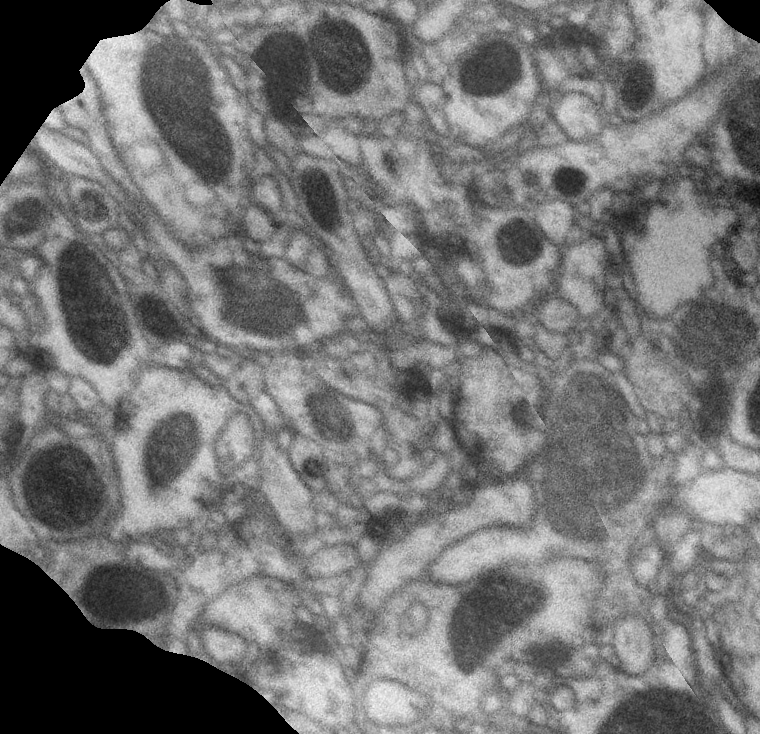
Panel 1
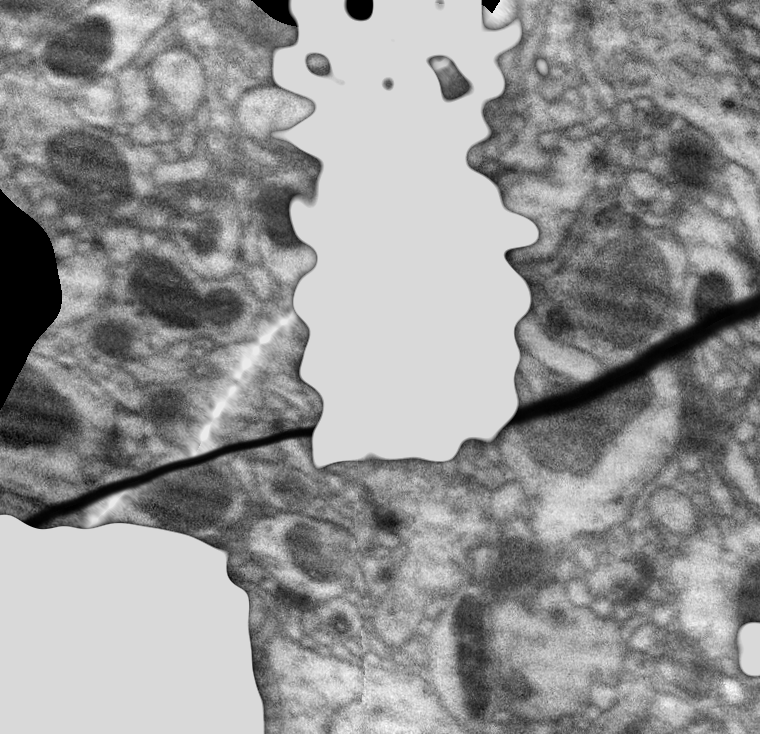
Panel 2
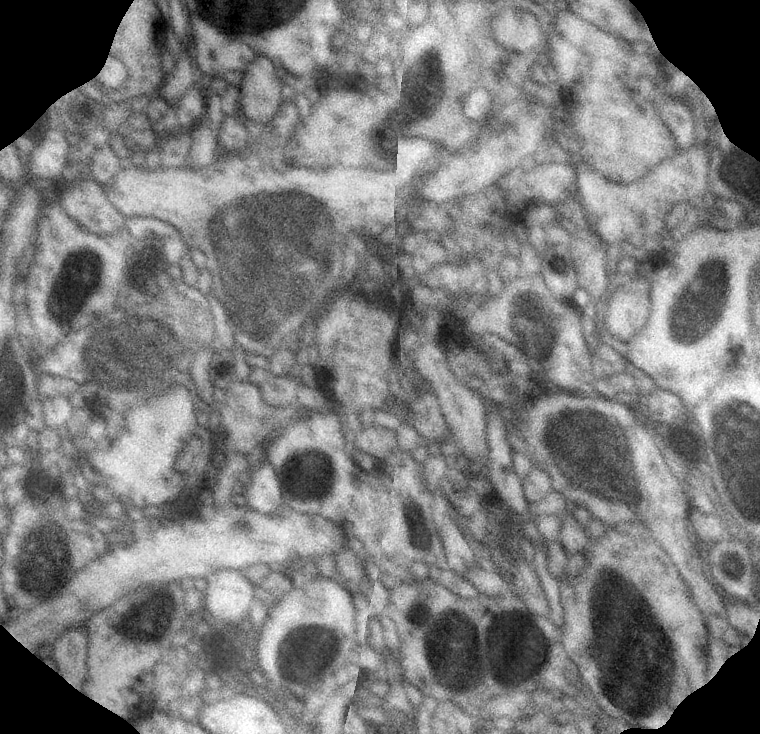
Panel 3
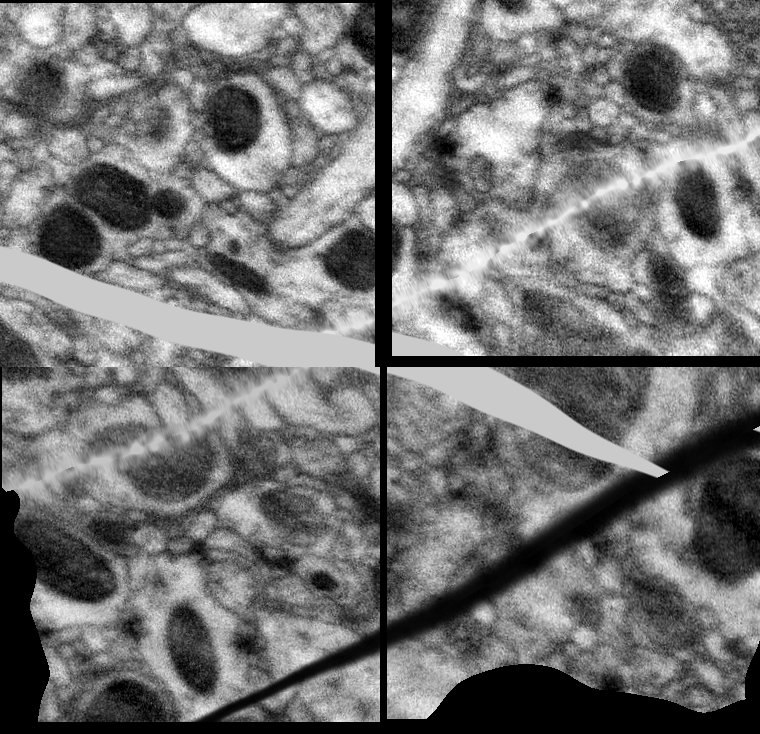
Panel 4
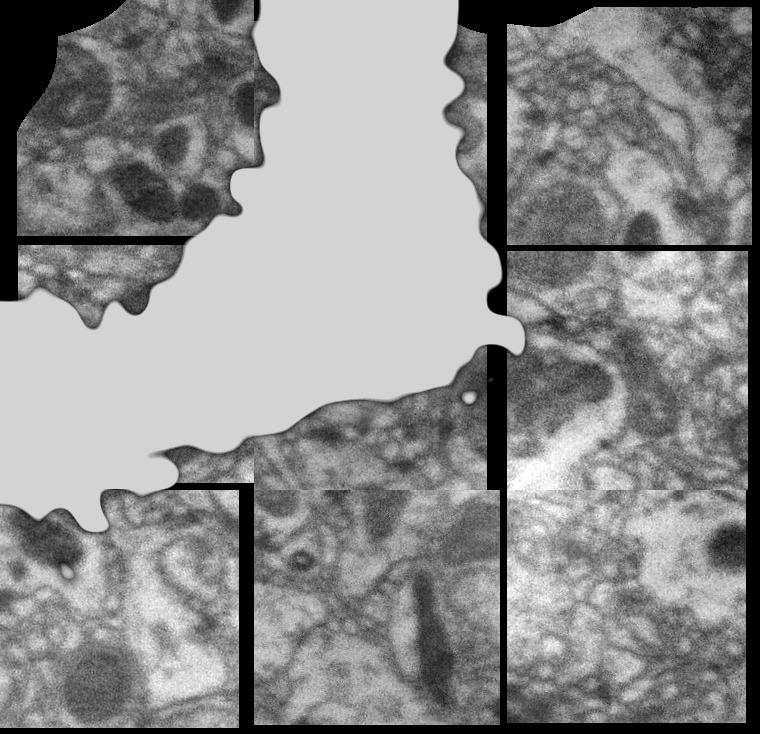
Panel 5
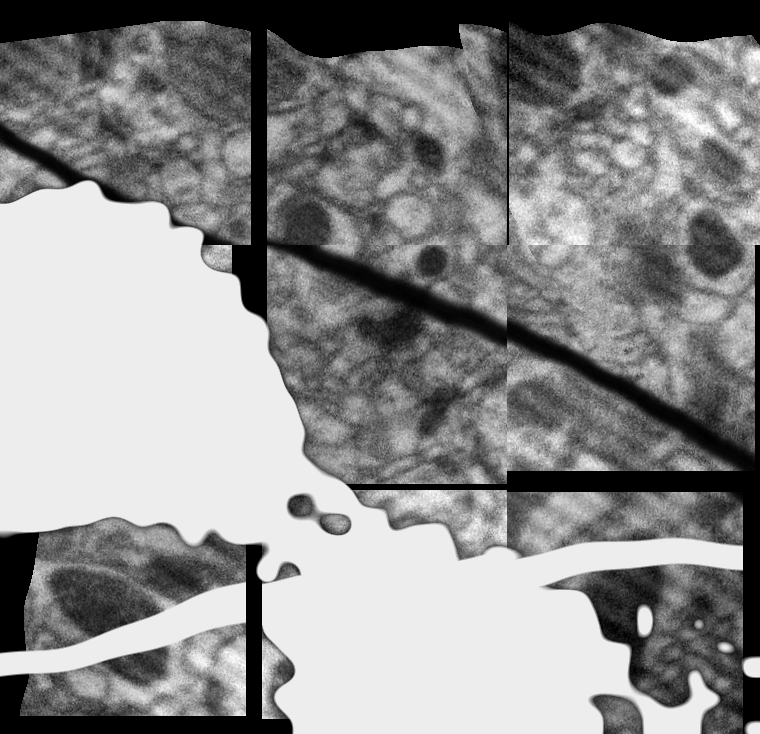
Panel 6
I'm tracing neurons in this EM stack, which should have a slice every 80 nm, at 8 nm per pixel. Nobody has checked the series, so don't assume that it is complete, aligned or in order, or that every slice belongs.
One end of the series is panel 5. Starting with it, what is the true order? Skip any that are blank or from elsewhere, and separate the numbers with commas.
5, 2, 4, 3, 1, 6

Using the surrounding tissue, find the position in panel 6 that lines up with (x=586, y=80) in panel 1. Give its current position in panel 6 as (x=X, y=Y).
(x=382, y=177)

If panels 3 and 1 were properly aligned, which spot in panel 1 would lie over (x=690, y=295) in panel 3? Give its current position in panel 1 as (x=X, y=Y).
(x=174, y=465)

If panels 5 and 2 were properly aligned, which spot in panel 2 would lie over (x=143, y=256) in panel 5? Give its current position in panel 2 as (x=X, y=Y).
(x=163, y=354)

